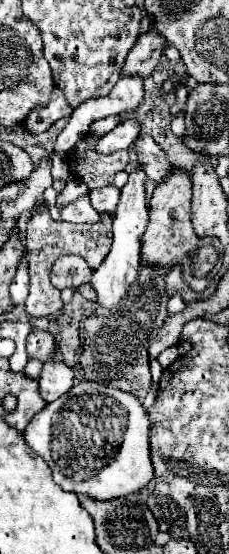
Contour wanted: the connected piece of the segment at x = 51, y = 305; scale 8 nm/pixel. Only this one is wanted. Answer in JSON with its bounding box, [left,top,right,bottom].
[26,207,112,317]

